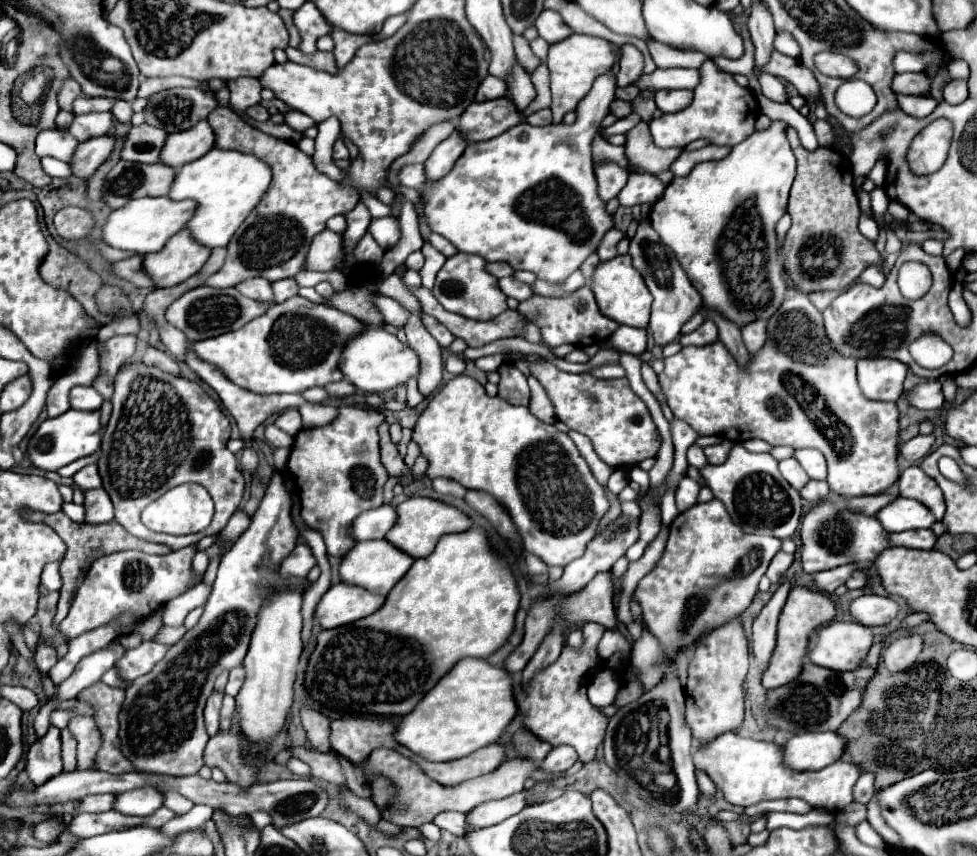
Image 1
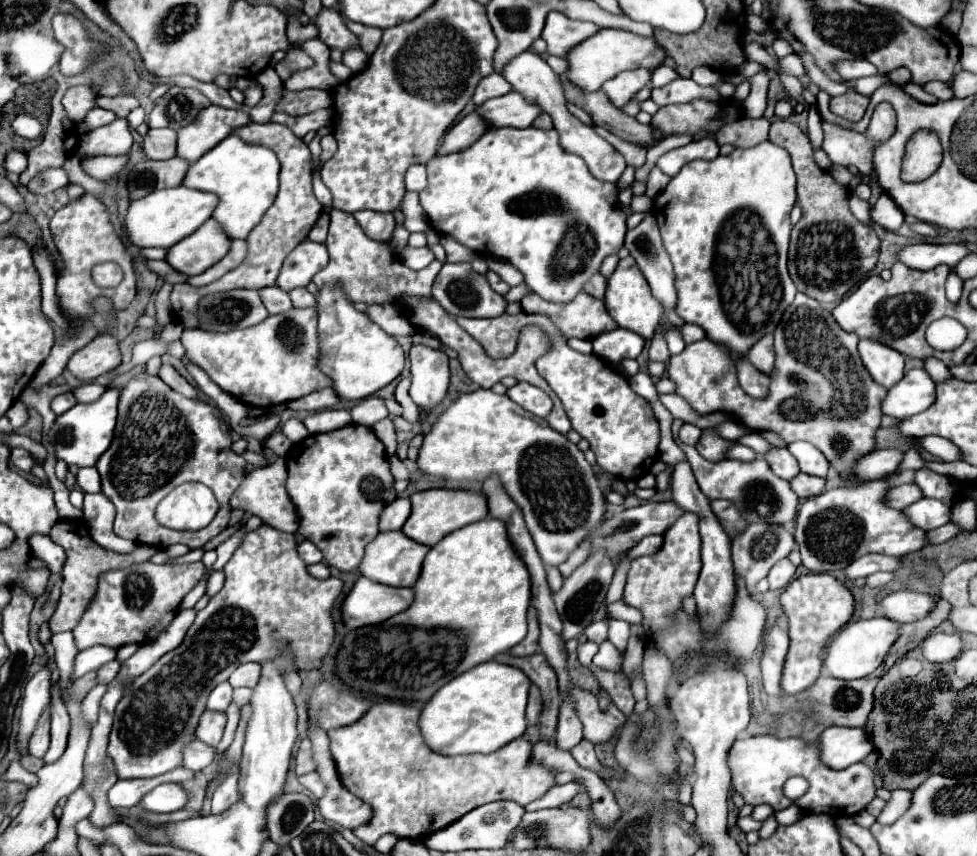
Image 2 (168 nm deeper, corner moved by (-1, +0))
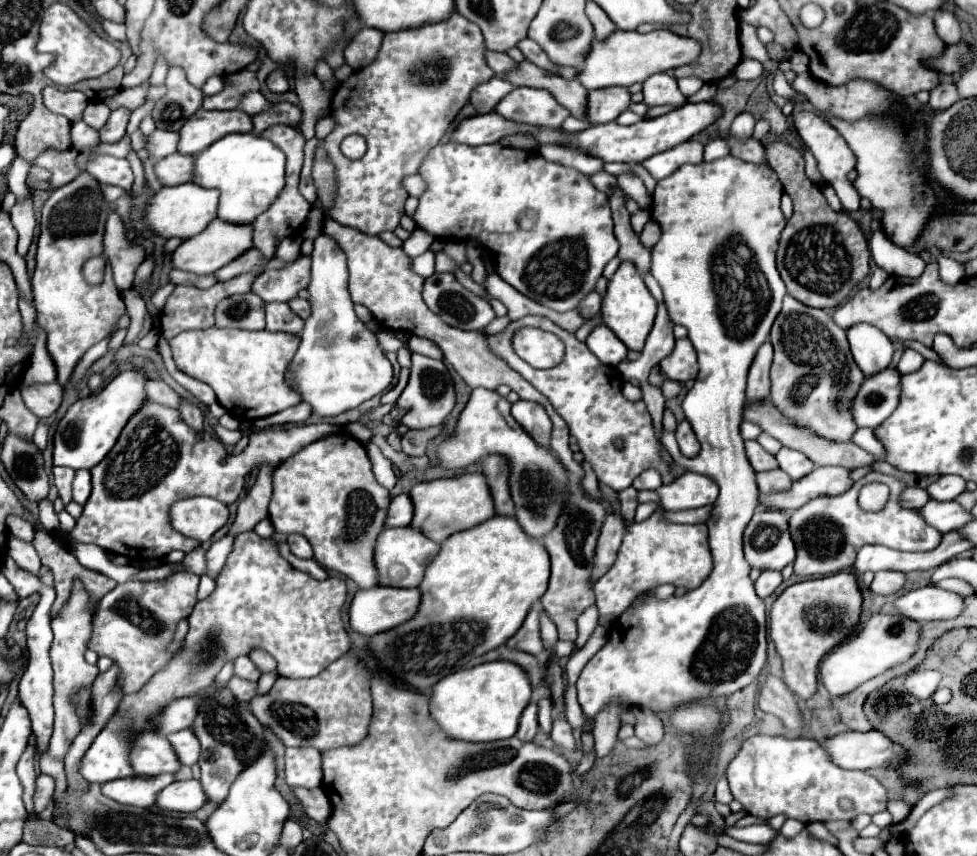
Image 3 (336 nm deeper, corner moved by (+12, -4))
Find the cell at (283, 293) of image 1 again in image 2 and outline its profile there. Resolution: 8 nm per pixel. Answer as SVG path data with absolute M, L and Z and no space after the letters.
M295 288L295 290L291 290L289 298L291 298L293 306L297 306L297 308L307 308L307 306L315 306L317 304L315 294L307 292L307 288Z

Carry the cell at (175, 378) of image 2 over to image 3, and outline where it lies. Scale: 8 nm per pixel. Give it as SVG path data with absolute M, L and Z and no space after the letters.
M184 400L182 406L180 406L180 416L182 420L192 428L192 430L198 430L198 432L204 432L204 414L202 410L192 404L190 400Z

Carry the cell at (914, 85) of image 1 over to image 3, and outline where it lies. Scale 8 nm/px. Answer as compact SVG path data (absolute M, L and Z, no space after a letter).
M940 84L930 92L930 108L932 110L946 110L958 100L960 100L960 94L954 84Z

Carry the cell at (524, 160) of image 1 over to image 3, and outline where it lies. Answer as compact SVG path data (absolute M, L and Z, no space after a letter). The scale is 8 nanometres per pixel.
M448 142L428 152L420 172L428 190L420 196L420 204L414 212L416 226L434 238L480 240L480 244L492 252L496 272L518 292L546 308L556 312L578 308L594 290L604 266L618 254L608 196L596 190L582 172L546 162L540 154L504 148L500 144L466 146Z

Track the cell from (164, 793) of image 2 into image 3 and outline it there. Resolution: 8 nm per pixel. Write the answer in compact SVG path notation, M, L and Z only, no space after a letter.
M186 780L186 782L174 782L168 788L164 788L158 794L156 808L164 812L196 812L208 802L200 780Z

